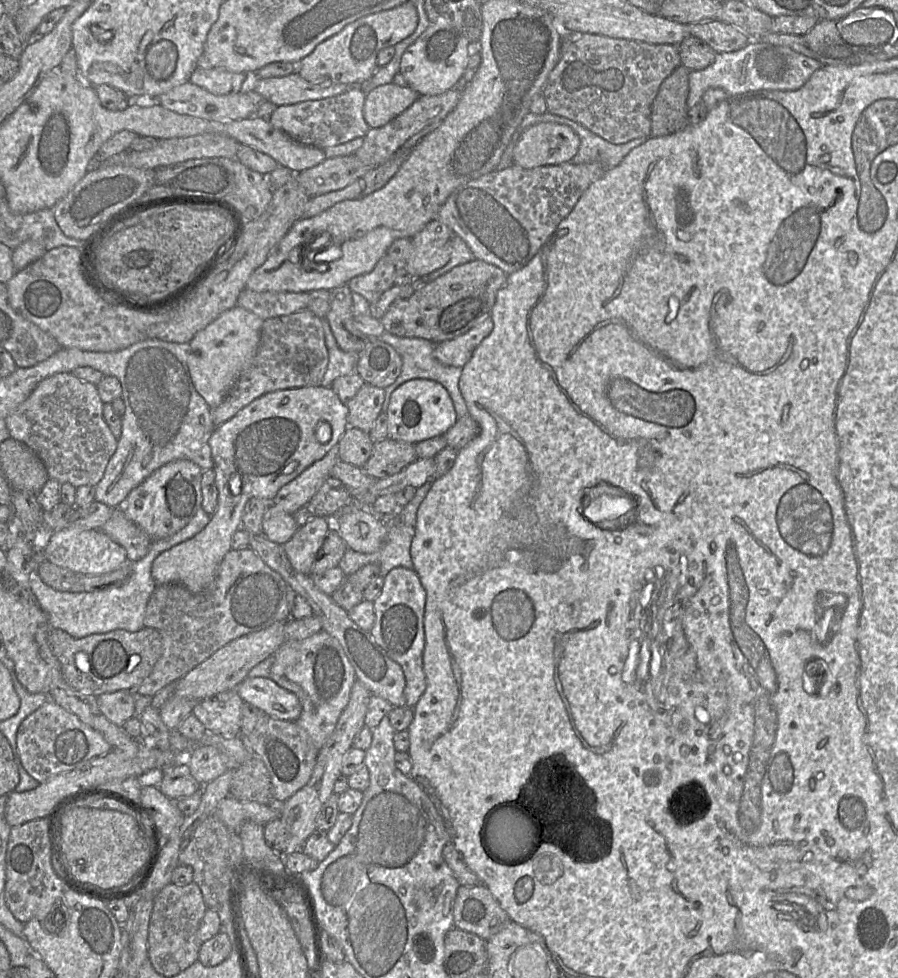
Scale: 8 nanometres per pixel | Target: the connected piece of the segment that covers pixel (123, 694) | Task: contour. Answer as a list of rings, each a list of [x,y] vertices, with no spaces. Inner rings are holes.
[[[117,690],[97,696],[97,704],[101,713],[111,723],[122,727],[134,716],[134,691]]]

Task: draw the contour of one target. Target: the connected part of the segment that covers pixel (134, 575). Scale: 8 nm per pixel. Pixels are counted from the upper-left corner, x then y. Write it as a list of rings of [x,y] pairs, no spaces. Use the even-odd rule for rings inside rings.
[[[200,508],[193,519],[174,535],[152,542],[147,554],[140,560],[131,563],[132,572],[128,580],[119,587],[94,592],[63,592],[45,584],[37,569],[30,572],[28,584],[45,612],[50,628],[64,630],[74,638],[91,634],[107,633],[113,630],[139,631],[144,627],[144,617],[148,600],[156,584],[151,575],[154,560],[159,554],[185,542],[202,531],[211,520],[211,515]]]

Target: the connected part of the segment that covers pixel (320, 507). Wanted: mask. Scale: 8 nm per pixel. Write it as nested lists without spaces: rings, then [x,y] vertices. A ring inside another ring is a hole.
[[[330,476],[306,507],[313,517],[332,518],[344,511],[351,502],[352,496],[343,482]]]

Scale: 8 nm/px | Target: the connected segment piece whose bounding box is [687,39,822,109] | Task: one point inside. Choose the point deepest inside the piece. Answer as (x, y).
(758, 66)

